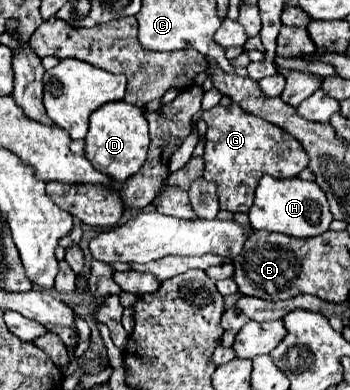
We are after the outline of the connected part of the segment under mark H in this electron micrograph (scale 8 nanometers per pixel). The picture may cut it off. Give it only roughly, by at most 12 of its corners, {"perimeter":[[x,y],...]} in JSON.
{"perimeter":[[262,178],[254,230],[312,238],[334,220],[316,182]]}

